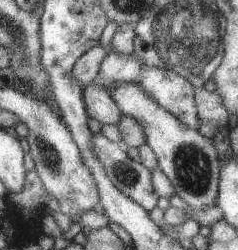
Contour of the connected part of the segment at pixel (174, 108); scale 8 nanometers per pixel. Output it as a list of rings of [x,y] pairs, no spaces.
[[[112,50],[102,60],[96,82],[107,91],[115,88],[118,84],[138,84],[144,90],[144,93],[148,94],[150,99],[154,100],[160,107],[177,117],[184,125],[198,130],[198,114],[194,99],[195,87],[174,71],[142,65],[136,59],[134,53],[124,57]]]

